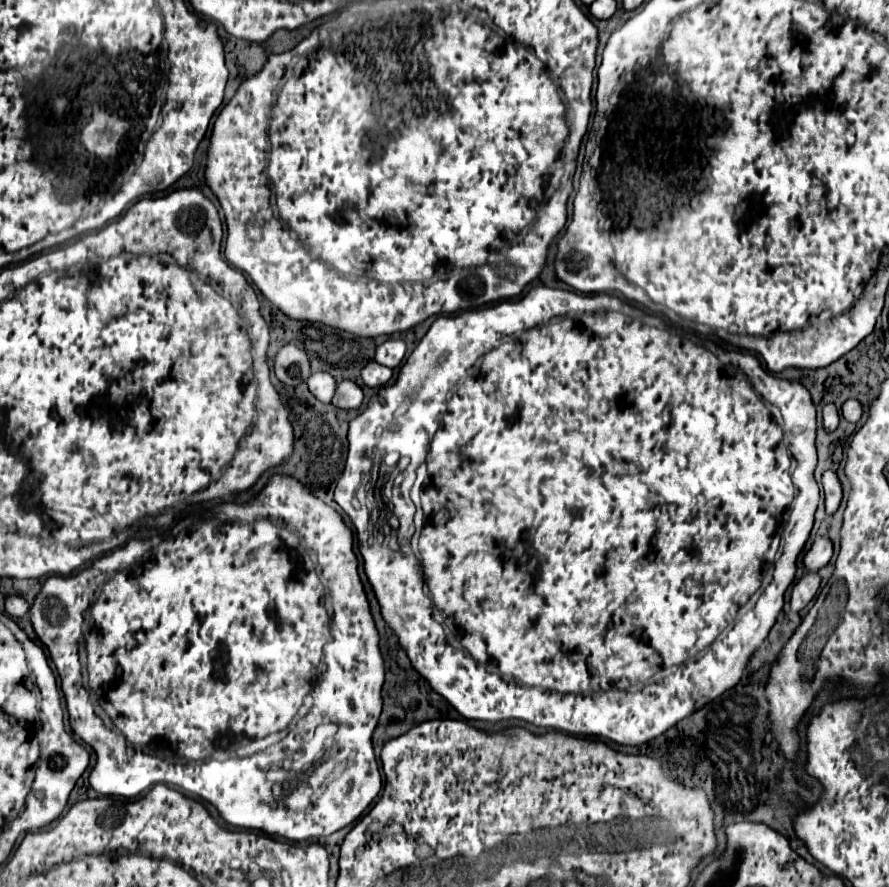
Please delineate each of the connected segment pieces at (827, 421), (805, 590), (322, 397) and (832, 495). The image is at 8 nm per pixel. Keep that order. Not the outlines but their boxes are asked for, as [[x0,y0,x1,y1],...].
[[822,404,840,432],[790,572,820,612],[308,372,336,402],[822,470,842,516]]

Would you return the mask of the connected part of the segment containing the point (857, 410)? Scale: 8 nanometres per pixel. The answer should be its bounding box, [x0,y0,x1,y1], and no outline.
[842,400,862,422]

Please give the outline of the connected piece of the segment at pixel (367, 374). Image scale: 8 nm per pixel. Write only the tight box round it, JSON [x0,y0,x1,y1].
[362,362,392,388]

